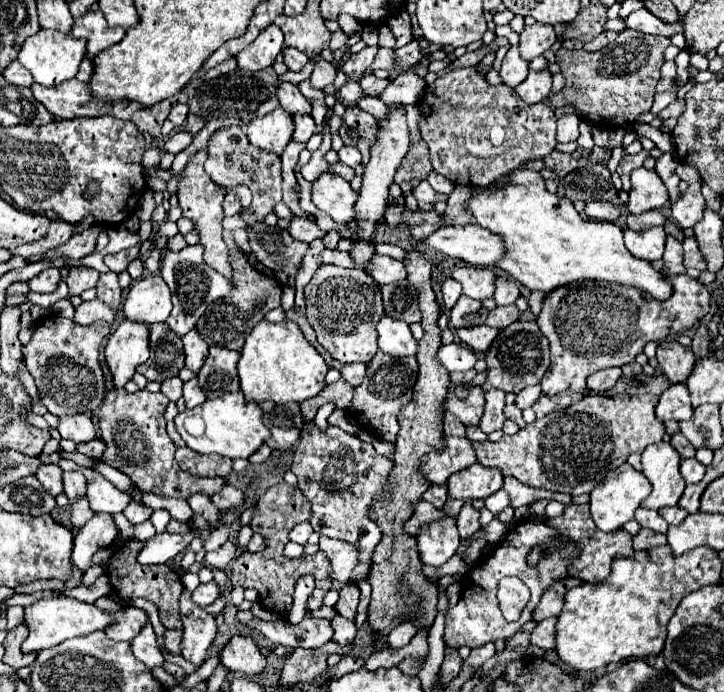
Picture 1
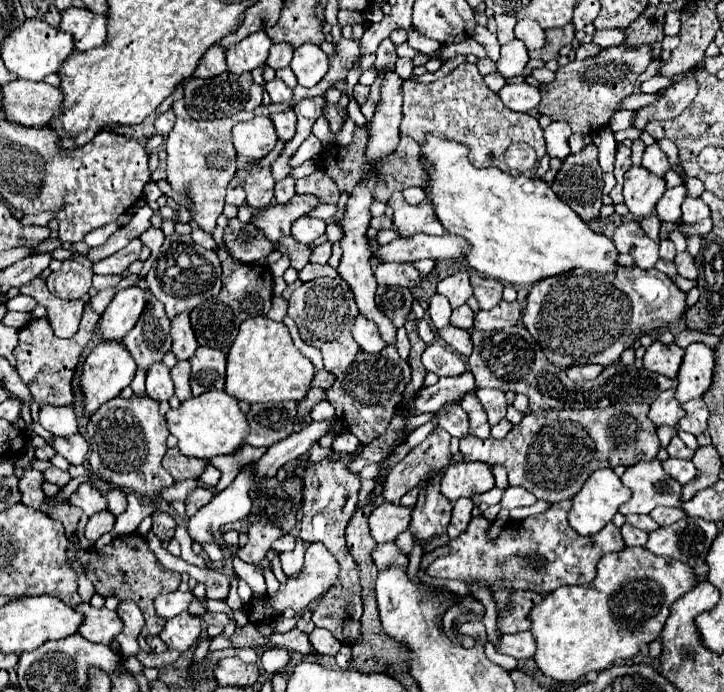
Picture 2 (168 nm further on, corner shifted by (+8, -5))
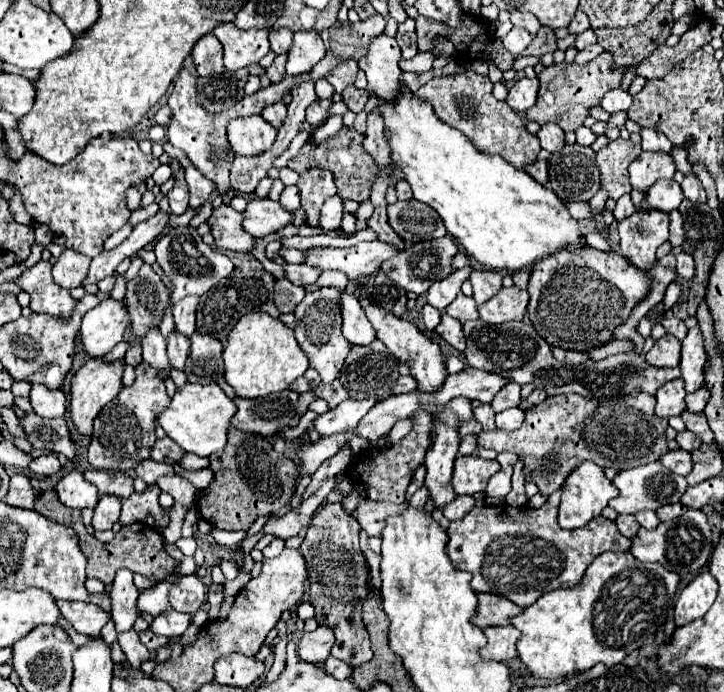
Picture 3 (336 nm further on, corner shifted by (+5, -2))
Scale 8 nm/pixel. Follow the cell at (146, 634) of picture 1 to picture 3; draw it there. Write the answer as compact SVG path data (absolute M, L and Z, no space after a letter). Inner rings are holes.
M119 569L113 583L111 583L111 617L115 621L117 633L129 631L137 619L139 613L135 613L135 601L139 597L139 591L133 585L133 571Z

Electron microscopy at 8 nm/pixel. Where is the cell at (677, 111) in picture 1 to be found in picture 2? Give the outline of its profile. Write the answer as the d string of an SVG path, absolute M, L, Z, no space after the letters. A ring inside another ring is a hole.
M692 72L690 76L686 74L678 84L670 86L668 92L664 92L664 96L658 102L654 102L652 106L640 108L636 114L634 128L644 128L652 120L676 118L680 112L684 112L684 108L688 108L688 104L694 100L696 94L698 94L698 82Z

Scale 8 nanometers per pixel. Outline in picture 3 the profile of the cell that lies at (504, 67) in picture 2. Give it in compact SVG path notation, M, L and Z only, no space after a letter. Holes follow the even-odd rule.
M513 27L501 41L503 41L503 47L515 55L523 53L525 47L531 43L531 33L527 29L521 29L521 27Z

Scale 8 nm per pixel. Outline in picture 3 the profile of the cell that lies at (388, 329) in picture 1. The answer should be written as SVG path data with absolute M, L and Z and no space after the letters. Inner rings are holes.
M343 291L339 305L341 305L341 317L343 317L343 325L341 325L343 337L351 345L369 345L375 339L375 331L371 329L371 323L361 303L357 301L357 297Z

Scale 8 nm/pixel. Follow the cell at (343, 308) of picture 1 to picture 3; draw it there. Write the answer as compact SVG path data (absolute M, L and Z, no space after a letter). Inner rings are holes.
M323 287L313 293L307 293L303 297L303 301L295 307L295 317L297 317L295 339L297 339L299 347L303 349L303 353L307 355L309 367L321 375L323 383L331 383L339 375L343 361L345 361L347 353L351 351L351 343L341 333L339 289Z

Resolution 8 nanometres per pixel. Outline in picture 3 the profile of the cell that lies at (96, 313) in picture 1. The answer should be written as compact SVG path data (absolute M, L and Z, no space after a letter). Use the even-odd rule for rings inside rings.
M41 259L33 267L25 269L19 275L17 285L25 293L29 293L31 297L29 307L33 313L49 313L49 315L67 317L67 313L71 313L71 309L75 307L75 299L69 295L69 291L63 287L57 287L57 283L53 281L49 261Z

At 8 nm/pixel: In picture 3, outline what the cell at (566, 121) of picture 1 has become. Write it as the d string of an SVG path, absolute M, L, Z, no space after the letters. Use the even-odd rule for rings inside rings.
M545 123L545 125L539 129L537 137L539 137L541 147L543 147L545 151L549 151L549 153L557 153L557 151L561 151L563 145L565 145L565 133L563 133L563 129L555 127L553 123Z

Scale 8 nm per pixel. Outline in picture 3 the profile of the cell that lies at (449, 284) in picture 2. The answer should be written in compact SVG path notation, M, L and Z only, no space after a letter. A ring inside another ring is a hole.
M463 267L463 269L455 271L451 277L431 285L427 291L427 303L431 307L435 307L437 311L445 311L445 307L459 295L461 283L469 277L469 273L471 273L471 267Z

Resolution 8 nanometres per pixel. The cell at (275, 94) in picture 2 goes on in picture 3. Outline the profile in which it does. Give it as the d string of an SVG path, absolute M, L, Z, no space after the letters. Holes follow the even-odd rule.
M277 55L273 59L273 63L265 69L265 73L269 75L271 83L279 83L283 79L283 73L285 73L285 63L287 63L287 55Z

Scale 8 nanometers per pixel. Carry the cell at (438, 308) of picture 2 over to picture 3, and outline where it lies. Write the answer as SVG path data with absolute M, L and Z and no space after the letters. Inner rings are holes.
M425 305L421 313L423 313L423 323L425 323L425 327L427 327L429 331L433 331L433 329L439 325L439 321L441 321L441 313L435 311L435 309L431 309L431 305Z

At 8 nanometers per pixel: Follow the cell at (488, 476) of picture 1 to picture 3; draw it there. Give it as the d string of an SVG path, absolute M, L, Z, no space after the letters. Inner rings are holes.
M459 455L455 459L453 489L457 495L475 495L485 491L487 481L499 471L497 461L487 461L477 455Z

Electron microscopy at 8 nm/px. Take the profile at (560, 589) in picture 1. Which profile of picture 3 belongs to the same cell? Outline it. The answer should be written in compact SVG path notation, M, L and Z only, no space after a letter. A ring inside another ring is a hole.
M477 593L477 599L479 605L475 609L473 623L481 629L487 625L509 625L509 617L515 617L523 611L521 607L515 607L515 603L499 595Z

